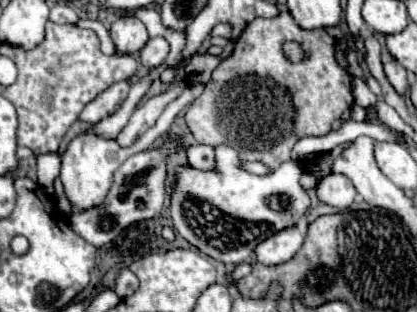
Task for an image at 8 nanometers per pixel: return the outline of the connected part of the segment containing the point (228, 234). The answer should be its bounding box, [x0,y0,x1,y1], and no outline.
[171,145,309,265]

